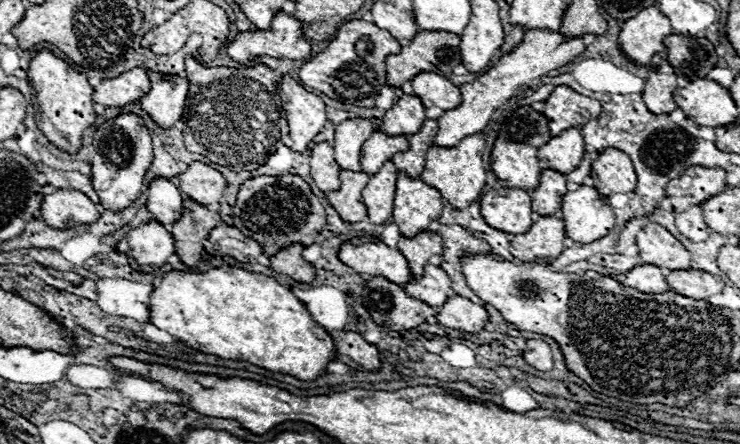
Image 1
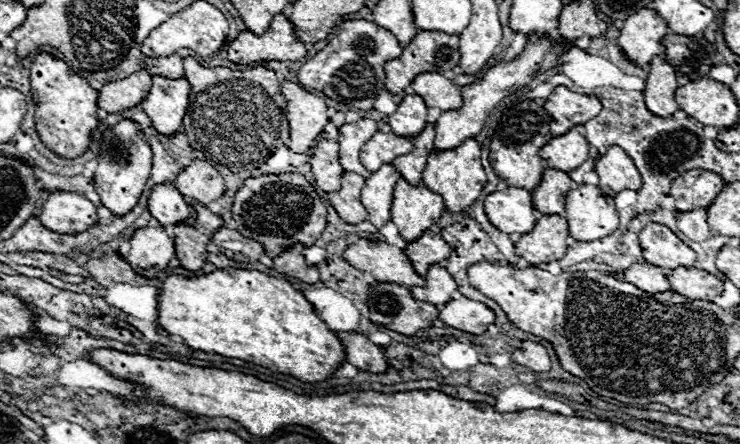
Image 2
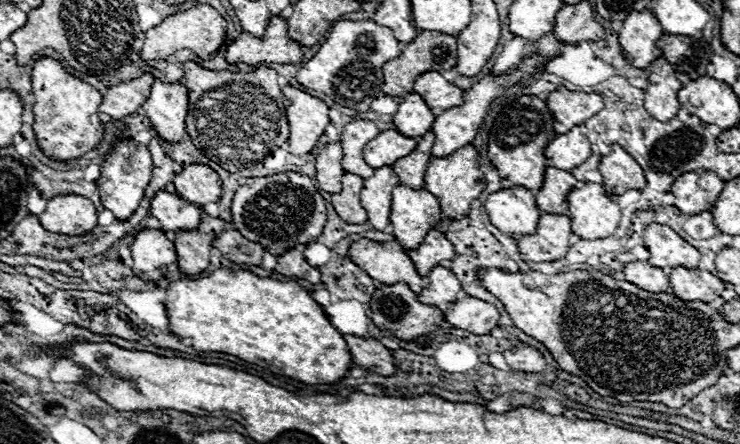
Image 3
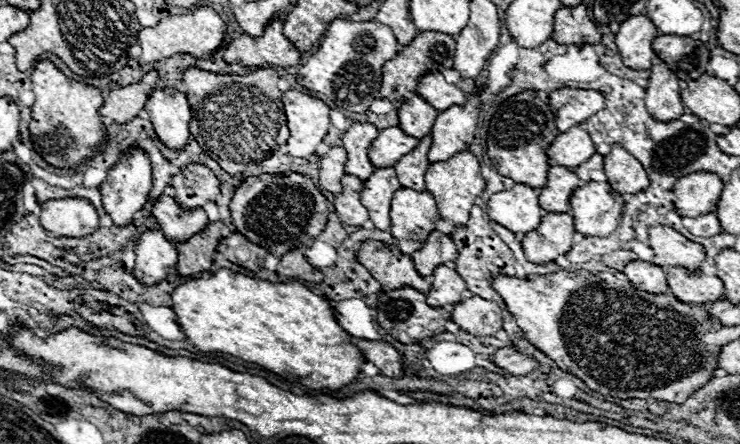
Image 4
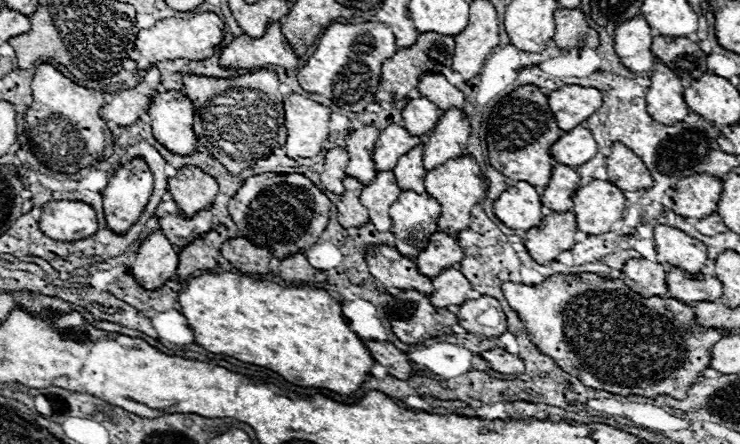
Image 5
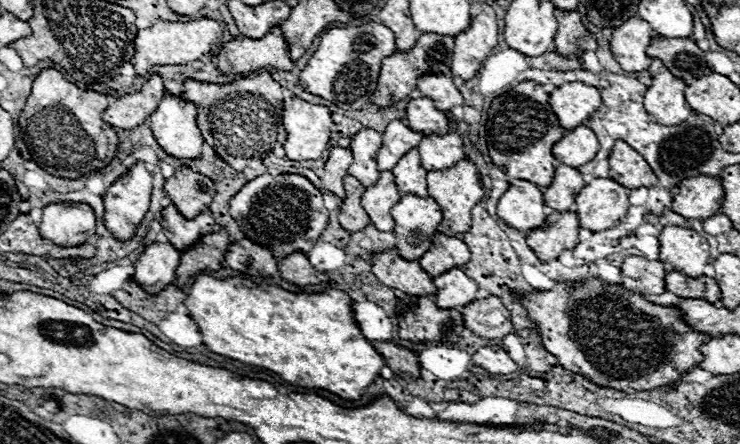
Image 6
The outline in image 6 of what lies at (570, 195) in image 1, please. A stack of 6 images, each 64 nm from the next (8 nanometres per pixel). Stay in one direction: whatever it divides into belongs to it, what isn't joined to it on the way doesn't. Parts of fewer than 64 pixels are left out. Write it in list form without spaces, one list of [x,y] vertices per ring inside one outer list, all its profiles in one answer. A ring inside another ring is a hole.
[[[594,178],[576,196],[576,214],[580,228],[602,232],[628,212],[628,188],[610,178]]]

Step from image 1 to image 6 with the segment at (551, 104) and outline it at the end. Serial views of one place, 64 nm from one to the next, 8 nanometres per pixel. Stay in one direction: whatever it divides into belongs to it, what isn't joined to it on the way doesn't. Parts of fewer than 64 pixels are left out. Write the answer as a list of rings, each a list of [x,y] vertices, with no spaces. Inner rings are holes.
[[[568,82],[550,92],[548,104],[556,114],[562,128],[572,130],[590,118],[602,106],[600,92],[594,86],[582,82]]]

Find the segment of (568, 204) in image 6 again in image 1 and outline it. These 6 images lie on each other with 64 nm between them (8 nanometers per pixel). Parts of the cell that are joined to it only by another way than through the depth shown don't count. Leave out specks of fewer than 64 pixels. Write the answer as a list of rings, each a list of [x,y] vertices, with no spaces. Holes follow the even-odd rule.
[[[542,170],[540,184],[532,190],[532,210],[542,216],[554,216],[560,212],[562,196],[566,194],[566,176],[560,172]]]

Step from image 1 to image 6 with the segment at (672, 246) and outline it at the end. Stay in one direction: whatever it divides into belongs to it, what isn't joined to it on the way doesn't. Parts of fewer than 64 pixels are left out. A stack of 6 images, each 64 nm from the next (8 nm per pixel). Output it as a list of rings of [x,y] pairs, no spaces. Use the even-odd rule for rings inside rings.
[[[664,226],[658,234],[660,240],[660,262],[670,262],[676,270],[686,276],[702,276],[710,264],[710,246],[694,230]]]

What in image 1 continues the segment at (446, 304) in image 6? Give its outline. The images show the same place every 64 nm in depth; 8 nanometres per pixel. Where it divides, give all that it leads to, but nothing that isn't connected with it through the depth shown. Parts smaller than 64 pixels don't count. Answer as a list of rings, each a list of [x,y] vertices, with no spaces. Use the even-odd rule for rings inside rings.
[[[432,264],[424,266],[424,274],[420,278],[414,278],[412,282],[404,284],[404,292],[414,300],[420,300],[432,308],[442,306],[454,294],[446,272]]]

